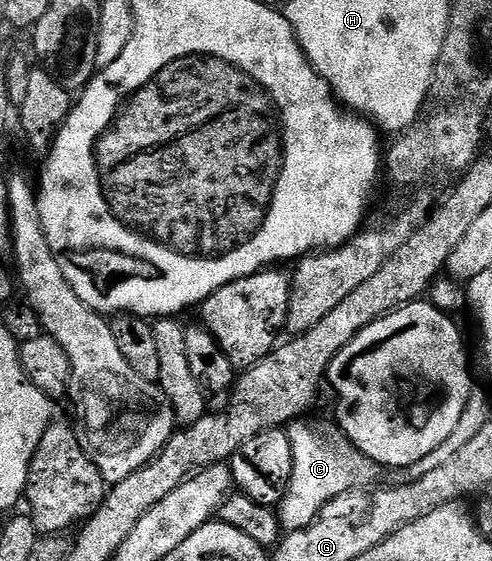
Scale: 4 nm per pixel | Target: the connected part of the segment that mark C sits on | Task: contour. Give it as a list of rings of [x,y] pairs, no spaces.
[[[302,426],[298,431],[290,434],[290,443],[294,449],[294,467],[292,468],[292,480],[288,492],[282,498],[277,507],[278,521],[282,523],[283,531],[289,532],[310,526],[325,510],[336,496],[340,496],[345,490],[353,490],[355,486],[370,484],[374,477],[380,473],[379,467],[369,458],[363,458],[362,453],[346,441],[345,437],[329,438],[326,434],[317,434],[314,430]]]

